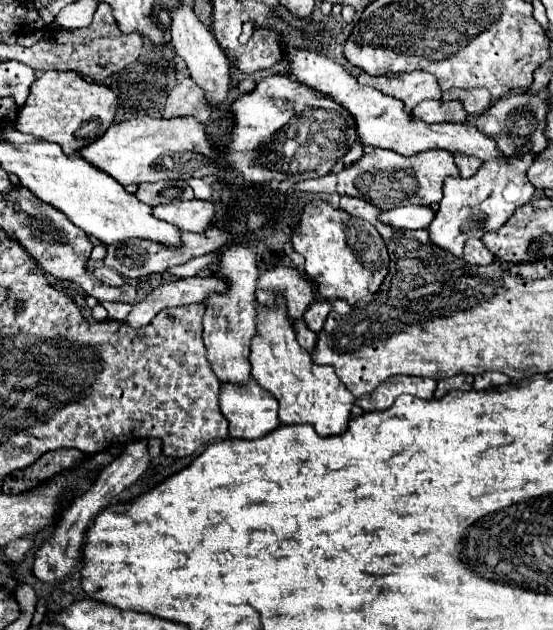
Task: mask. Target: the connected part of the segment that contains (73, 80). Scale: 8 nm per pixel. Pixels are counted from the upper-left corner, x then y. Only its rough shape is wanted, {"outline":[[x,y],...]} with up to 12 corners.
{"outline":[[44,71],[16,129],[66,155],[114,123],[118,95],[76,71]]}

